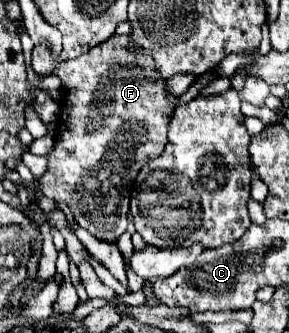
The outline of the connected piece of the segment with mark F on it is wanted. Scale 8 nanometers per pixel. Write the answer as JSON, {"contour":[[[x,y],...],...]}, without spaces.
{"contour":[[[111,35],[107,43],[91,47],[79,59],[63,61],[53,73],[63,81],[63,103],[59,131],[53,151],[49,153],[49,167],[39,179],[45,197],[55,199],[71,209],[75,221],[91,235],[115,243],[127,229],[127,211],[131,183],[135,175],[153,159],[159,157],[167,145],[167,127],[177,107],[179,97],[167,93],[167,81],[155,79],[151,55],[129,47],[131,35]]]}

